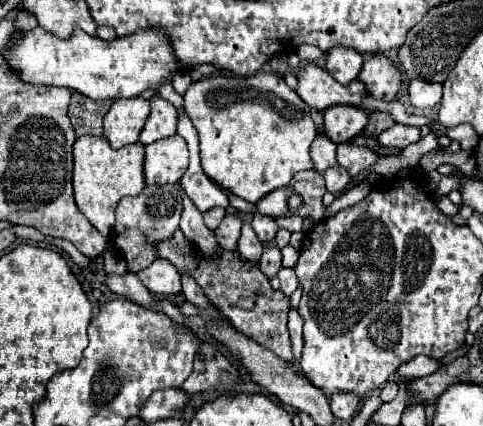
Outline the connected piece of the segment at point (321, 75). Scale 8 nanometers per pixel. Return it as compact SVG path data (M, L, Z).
M312 62L298 68L296 78L298 78L296 94L310 108L316 108L316 110L326 110L328 106L334 106L334 104L358 106L362 96L366 96L366 88L362 86L362 82L354 80L350 86L342 86L324 68Z

